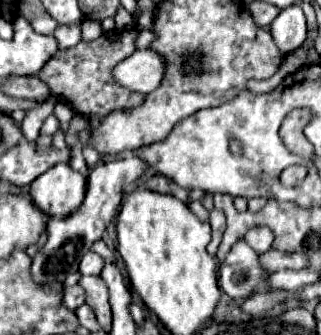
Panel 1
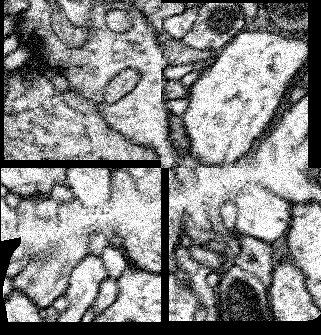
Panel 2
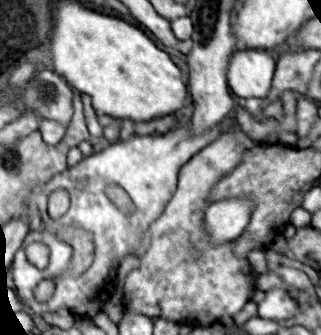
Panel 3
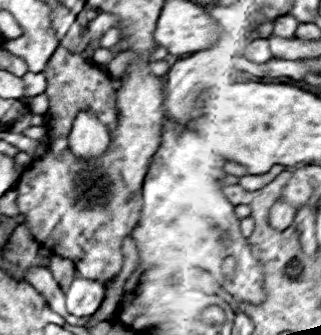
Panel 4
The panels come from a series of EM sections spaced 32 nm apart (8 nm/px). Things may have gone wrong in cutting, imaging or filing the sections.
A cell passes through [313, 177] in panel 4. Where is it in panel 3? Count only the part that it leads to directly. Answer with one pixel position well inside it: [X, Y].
[47, 96]

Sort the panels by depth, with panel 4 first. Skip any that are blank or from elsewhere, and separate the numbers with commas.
4, 1, 3, 2

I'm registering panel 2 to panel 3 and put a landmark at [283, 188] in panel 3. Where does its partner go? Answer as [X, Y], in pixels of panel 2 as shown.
[128, 228]

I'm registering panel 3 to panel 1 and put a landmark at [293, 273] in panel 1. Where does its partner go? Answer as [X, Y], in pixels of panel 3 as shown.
[8, 120]

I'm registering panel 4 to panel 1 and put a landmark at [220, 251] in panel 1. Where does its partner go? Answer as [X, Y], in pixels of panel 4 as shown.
[282, 176]

